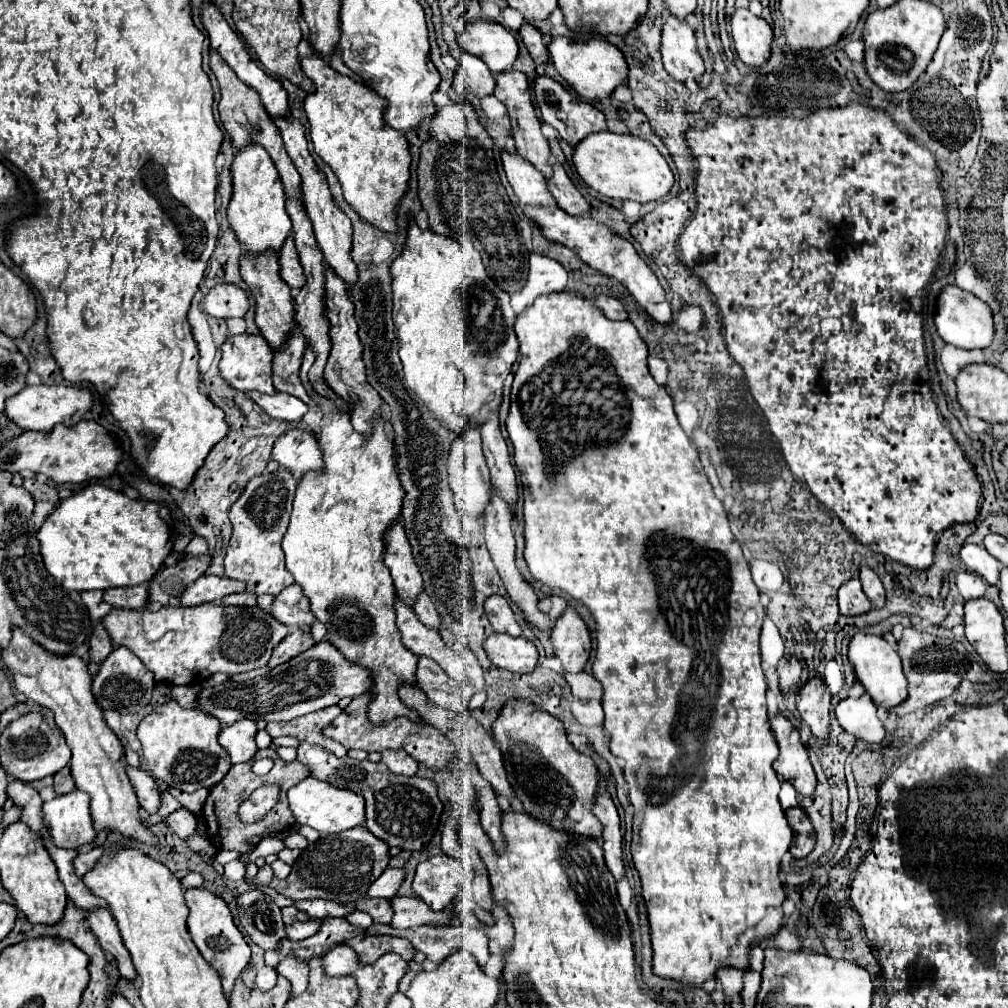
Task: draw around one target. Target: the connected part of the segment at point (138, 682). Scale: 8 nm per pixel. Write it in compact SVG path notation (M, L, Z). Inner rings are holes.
M117 647L101 663L97 677L93 679L93 695L97 697L97 703L103 709L115 709L121 715L137 713L139 709L143 709L151 701L153 687L155 687L153 673L149 673L149 669L145 669L145 665L127 647Z

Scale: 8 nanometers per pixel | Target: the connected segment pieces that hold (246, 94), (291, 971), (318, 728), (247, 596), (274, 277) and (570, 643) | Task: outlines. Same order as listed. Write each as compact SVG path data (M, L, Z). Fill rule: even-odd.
M211 49L211 63L209 63L211 71L215 73L217 81L219 81L219 89L221 89L221 101L219 101L219 115L221 115L221 123L223 127L227 129L227 133L231 135L233 139L233 147L235 149L241 149L249 143L259 143L265 147L265 151L271 155L277 171L279 171L279 177L281 177L281 183L285 187L285 193L287 197L301 197L301 181L299 181L299 173L295 171L289 155L285 153L285 147L283 147L283 141L281 141L281 135L277 133L277 127L273 125L273 119L267 115L265 107L261 105L259 101L259 93L255 93L249 85L245 85L241 79L237 79L237 75L233 73L233 69L219 57L217 51Z
M289 953L287 957L283 957L277 965L277 971L279 975L287 977L291 983L293 983L293 993L291 997L295 995L301 995L305 985L307 985L307 973L309 973L309 967L305 961L301 961L295 953Z
M331 705L329 709L323 709L321 713L297 717L297 719L287 721L287 723L267 723L265 731L269 731L271 737L291 735L291 737L297 737L299 741L309 741L309 743L321 745L321 747L329 749L331 753L335 753L337 757L345 757L347 749L341 743L323 735L323 727L327 727L339 713L341 713L341 707Z
M243 591L243 593L237 593L237 595L225 597L221 603L223 605L229 603L229 605L245 605L245 607L251 607L251 605L255 605L255 595L249 593L249 591Z
M267 249L263 253L247 253L241 251L239 257L239 267L241 267L241 279L247 283L251 289L251 295L255 297L255 323L261 331L261 335L269 341L273 349L279 349L279 345L285 343L287 335L291 329L295 329L295 307L293 307L293 297L289 285L279 275L279 263L277 263L277 251Z
M567 607L555 621L551 641L555 645L555 655L561 659L565 671L583 671L591 655L591 635L585 621L575 609Z

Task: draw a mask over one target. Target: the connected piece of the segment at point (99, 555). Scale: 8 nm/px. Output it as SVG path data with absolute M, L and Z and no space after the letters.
M97 483L63 499L43 521L37 539L45 569L61 587L79 593L105 589L103 601L115 609L145 607L149 593L147 585L141 583L147 583L159 571L173 547L173 537L159 517L159 503L129 499Z

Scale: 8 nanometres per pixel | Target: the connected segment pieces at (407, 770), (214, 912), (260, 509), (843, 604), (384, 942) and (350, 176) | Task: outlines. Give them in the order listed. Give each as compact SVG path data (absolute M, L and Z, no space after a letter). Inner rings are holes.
M387 749L383 753L383 759L381 759L393 773L399 773L399 775L407 775L407 777L413 777L417 773L417 761L407 753L407 751L401 751L401 749Z
M187 889L185 899L187 899L187 907L191 911L189 919L187 919L191 939L197 945L203 959L207 959L213 967L219 969L221 981L223 981L223 991L225 991L225 995L229 995L235 979L241 975L241 971L247 967L247 963L251 959L251 949L245 943L241 931L235 927L231 911L223 899L215 897L207 889Z
M279 467L275 473L263 473L261 477L253 477L241 497L231 505L229 519L233 525L233 535L229 541L227 557L225 557L225 575L237 577L237 571L251 571L251 591L277 595L285 587L293 585L293 575L285 567L285 555L281 551L281 539L287 531L291 505L295 497L297 479L289 469Z
M851 579L839 587L839 609L841 615L861 615L871 611L871 603L865 597L859 579Z
M365 933L353 939L347 939L343 943L349 945L357 953L357 959L361 961L361 965L375 963L381 955L387 955L387 953L397 953L405 961L413 961L413 955L415 955L415 947L407 939L393 937L393 935L367 935Z
M317 55L303 59L301 65L315 85L315 93L305 99L315 153L337 175L345 201L363 221L381 231L397 233L395 209L409 191L411 155L403 133L395 133L395 129L389 129L385 123L387 101L371 93L363 83L337 73Z

